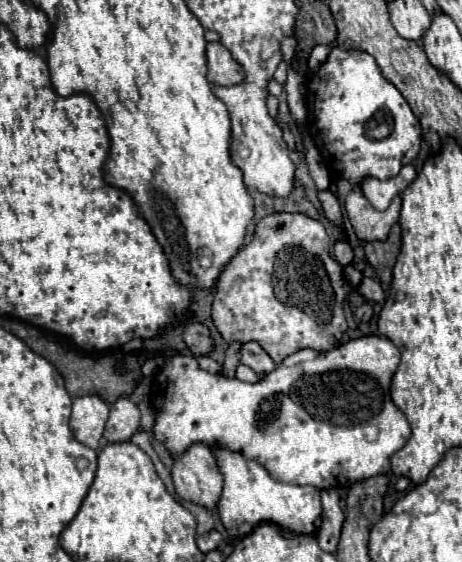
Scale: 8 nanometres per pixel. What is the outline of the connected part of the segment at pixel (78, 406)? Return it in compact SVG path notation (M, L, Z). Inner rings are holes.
M98 395L74 399L70 427L74 431L74 437L82 445L90 449L98 449L102 445L102 431L106 419L108 419L108 403L104 403Z

